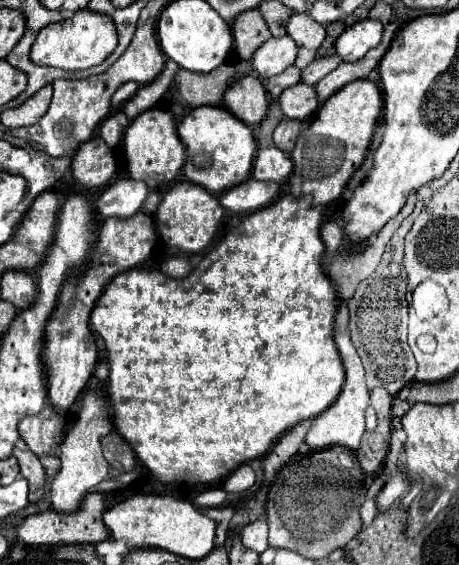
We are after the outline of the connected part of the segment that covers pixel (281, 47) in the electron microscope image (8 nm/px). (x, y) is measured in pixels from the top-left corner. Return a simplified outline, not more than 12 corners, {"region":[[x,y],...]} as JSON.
{"region":[[270,38],[254,52],[252,68],[266,80],[292,66],[298,46]]}

